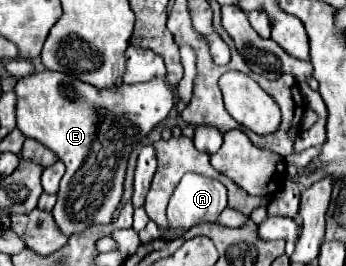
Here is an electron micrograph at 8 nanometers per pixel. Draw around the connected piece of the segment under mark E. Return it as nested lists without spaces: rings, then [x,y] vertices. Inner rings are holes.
[[[44,70],[18,80],[16,96],[18,130],[26,138],[34,138],[50,148],[66,166],[52,214],[60,232],[64,236],[72,236],[84,232],[88,226],[108,224],[112,220],[112,214],[122,200],[124,176],[132,148],[138,138],[146,138],[148,132],[152,132],[168,116],[176,94],[162,78],[98,90],[68,74]],[[106,120],[118,120],[118,152],[96,150],[110,146],[110,142],[104,142],[106,136],[102,136],[102,126],[110,126]]]

